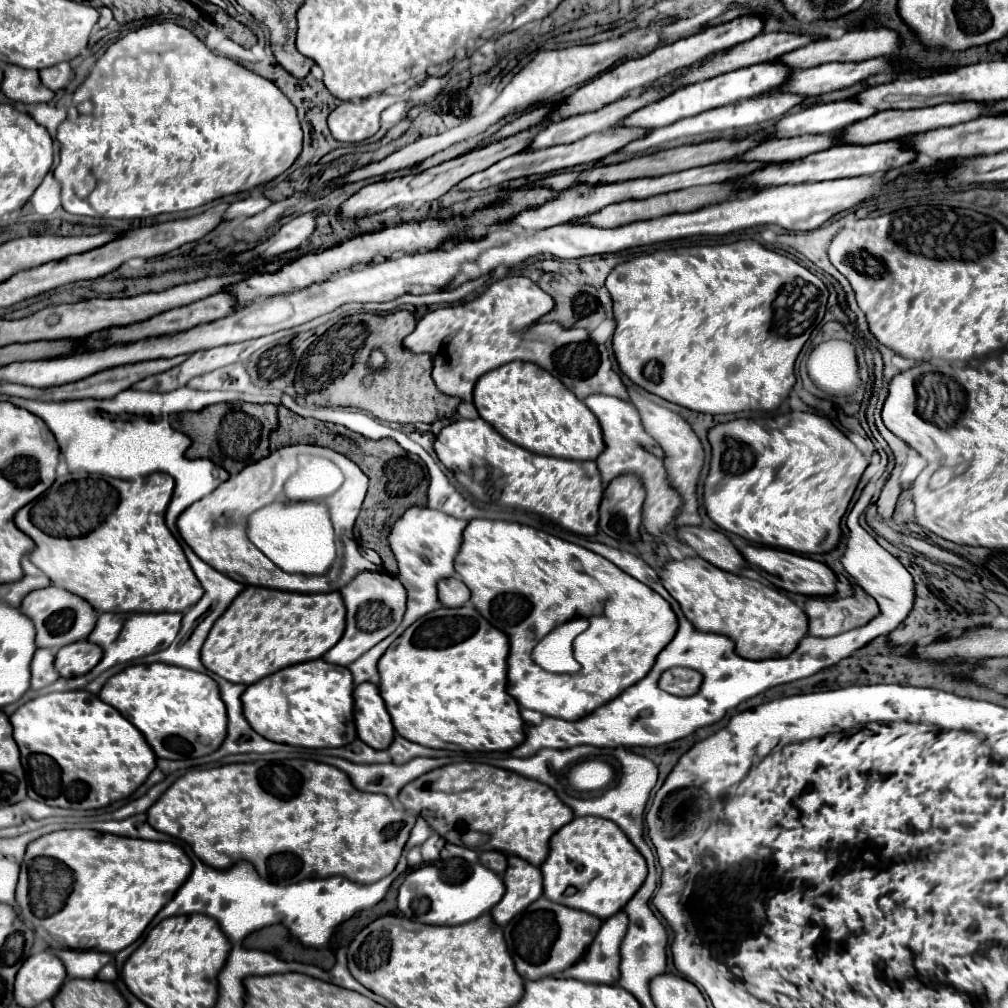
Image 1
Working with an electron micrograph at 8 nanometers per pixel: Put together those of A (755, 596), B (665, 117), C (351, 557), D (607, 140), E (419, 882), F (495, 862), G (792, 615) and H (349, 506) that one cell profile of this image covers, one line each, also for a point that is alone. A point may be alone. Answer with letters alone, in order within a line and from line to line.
A G
B
C H
D
E
F

